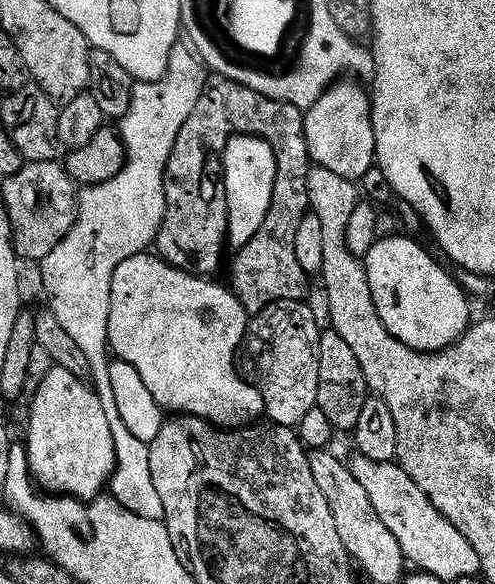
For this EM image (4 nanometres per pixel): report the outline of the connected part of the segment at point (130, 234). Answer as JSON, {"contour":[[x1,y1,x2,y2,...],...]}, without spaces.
{"contour":[[179,41,172,49,170,67,166,75,160,81,151,83,135,82,132,105,128,113,120,121,120,134,122,143,126,146,126,164,124,169,112,177,112,181,101,183,95,187,85,188,78,196,78,216,64,241,56,245,48,257,41,260,42,283,46,286,46,295,50,298,48,310,56,317,56,321,80,345,84,357,88,357,90,366,90,379,100,397,104,413,112,430,113,444,116,445,117,465,114,476,110,482,111,496,118,503,124,505,129,512,136,513,138,517,149,520,164,521,164,501,156,490,155,481,152,479,151,459,149,444,137,440,128,430,128,425,121,420,120,409,117,408,116,397,112,388,110,365,112,352,110,350,110,338,108,337,108,313,112,301,112,277,116,269,128,257,149,252,155,246,158,231,162,228,162,222,166,216,166,166,172,157,172,149,176,145,176,137,180,137,180,129,192,117,192,109,200,101,203,91,208,86,207,72,204,64,197,54,185,42]]}

